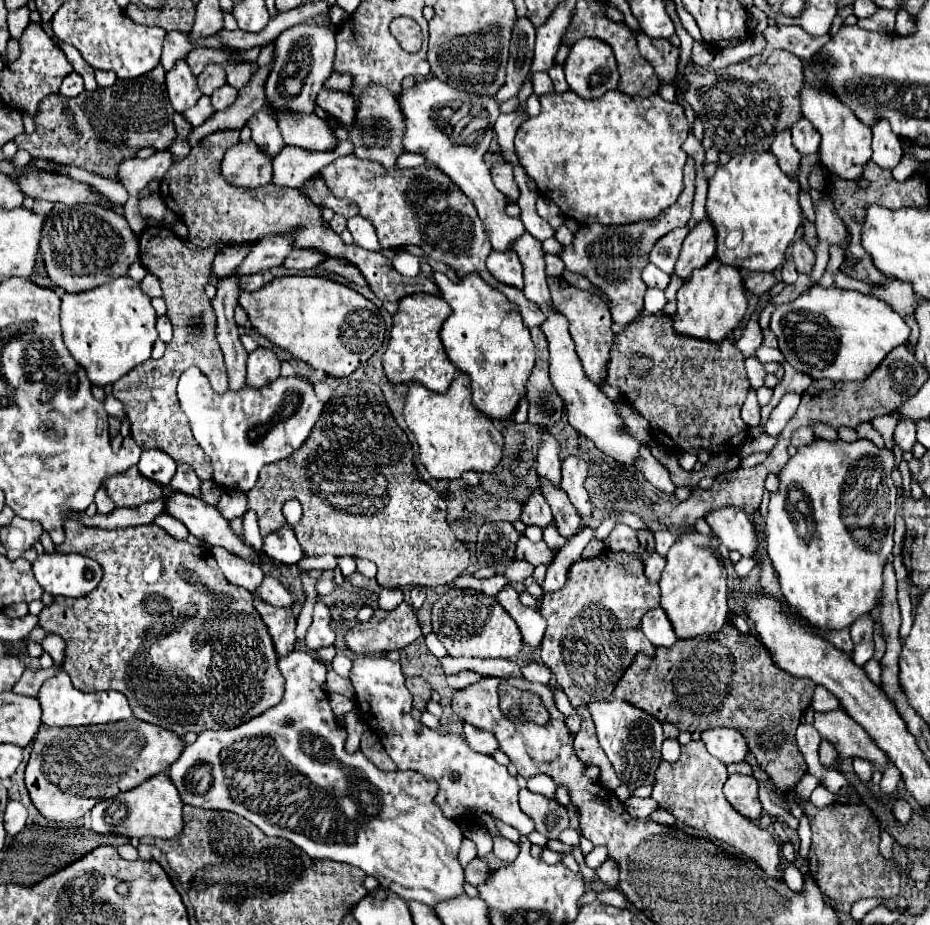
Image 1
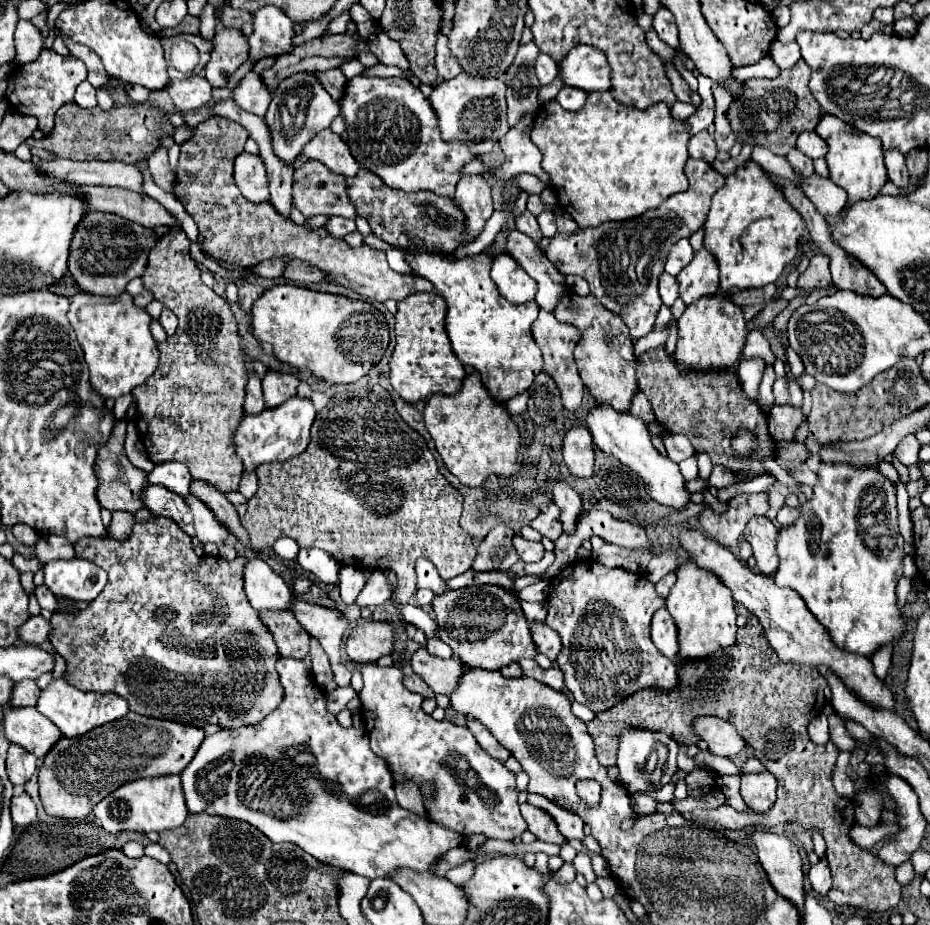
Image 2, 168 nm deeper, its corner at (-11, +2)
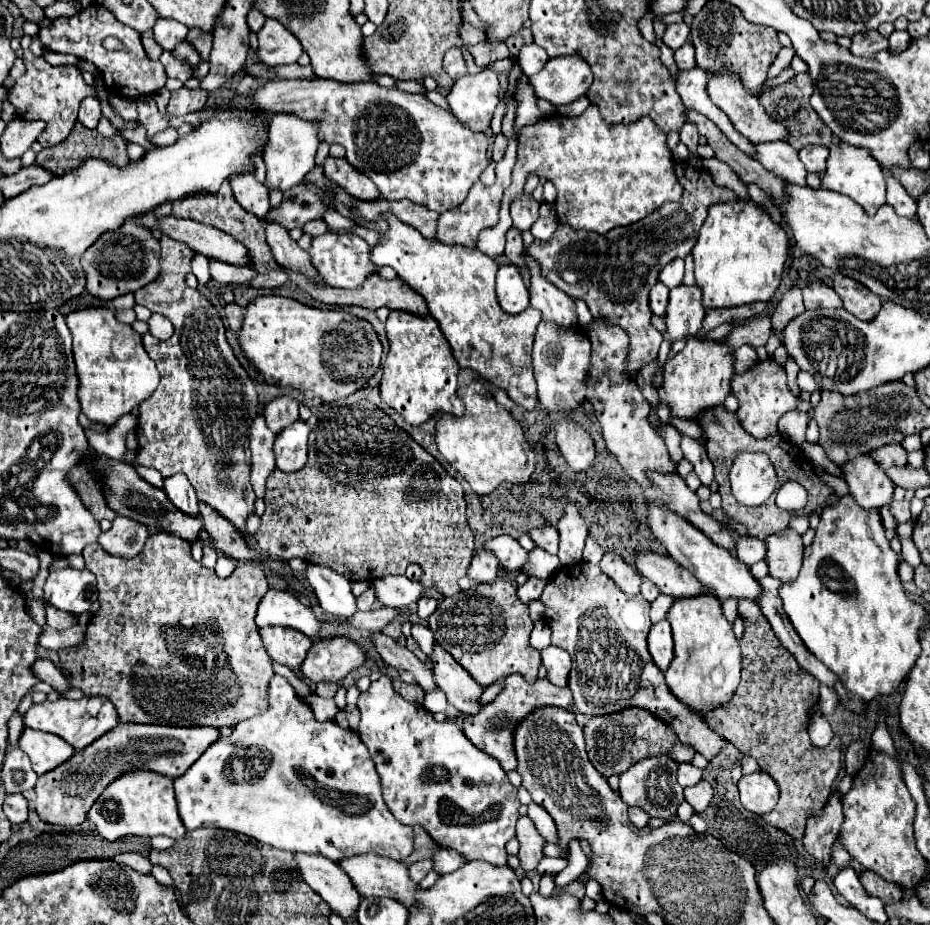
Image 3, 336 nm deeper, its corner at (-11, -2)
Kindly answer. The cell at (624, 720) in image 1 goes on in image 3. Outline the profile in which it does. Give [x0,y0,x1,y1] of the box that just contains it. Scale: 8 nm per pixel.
[619,756,683,820]

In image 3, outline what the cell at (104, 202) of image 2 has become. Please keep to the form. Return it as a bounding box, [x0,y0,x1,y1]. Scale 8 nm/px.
[133,212,249,266]

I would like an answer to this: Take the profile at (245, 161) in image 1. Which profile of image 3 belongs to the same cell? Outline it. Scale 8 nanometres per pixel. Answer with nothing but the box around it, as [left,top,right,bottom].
[231,172,271,218]

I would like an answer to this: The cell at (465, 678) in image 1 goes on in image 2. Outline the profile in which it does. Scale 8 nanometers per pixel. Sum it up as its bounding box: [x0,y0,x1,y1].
[411,648,465,694]

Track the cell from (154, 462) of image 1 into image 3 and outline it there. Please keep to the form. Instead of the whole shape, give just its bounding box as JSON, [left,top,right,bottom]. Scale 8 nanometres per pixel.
[163,474,199,516]

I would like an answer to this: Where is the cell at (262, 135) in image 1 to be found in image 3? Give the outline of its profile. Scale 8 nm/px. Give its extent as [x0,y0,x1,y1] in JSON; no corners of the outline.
[265,224,319,282]

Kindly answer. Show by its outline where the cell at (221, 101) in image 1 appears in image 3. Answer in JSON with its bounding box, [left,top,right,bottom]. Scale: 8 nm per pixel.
[251,80,489,212]

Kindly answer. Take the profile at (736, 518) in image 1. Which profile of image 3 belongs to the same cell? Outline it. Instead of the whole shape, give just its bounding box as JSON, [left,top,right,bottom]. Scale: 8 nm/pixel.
[765,530,803,582]

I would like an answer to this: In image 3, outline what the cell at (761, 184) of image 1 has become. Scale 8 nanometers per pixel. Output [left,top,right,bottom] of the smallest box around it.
[695,198,789,308]

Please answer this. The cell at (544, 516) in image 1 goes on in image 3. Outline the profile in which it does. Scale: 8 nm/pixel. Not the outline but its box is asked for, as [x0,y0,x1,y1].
[527,526,559,554]

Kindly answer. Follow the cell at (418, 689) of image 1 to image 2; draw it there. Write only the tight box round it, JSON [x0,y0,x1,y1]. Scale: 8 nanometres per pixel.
[403,674,435,698]

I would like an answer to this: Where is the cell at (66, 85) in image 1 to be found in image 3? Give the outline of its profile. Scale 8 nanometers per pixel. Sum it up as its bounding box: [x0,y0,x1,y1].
[79,96,101,128]

